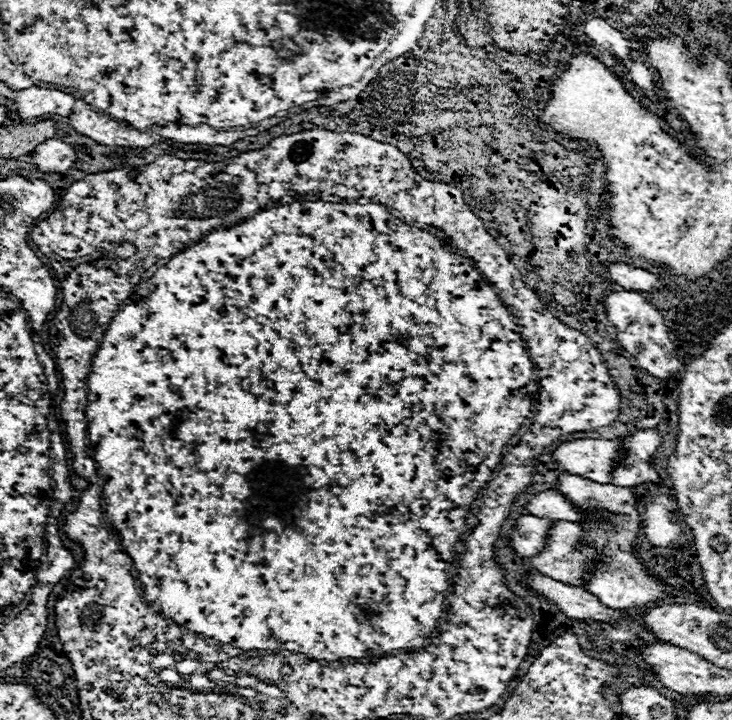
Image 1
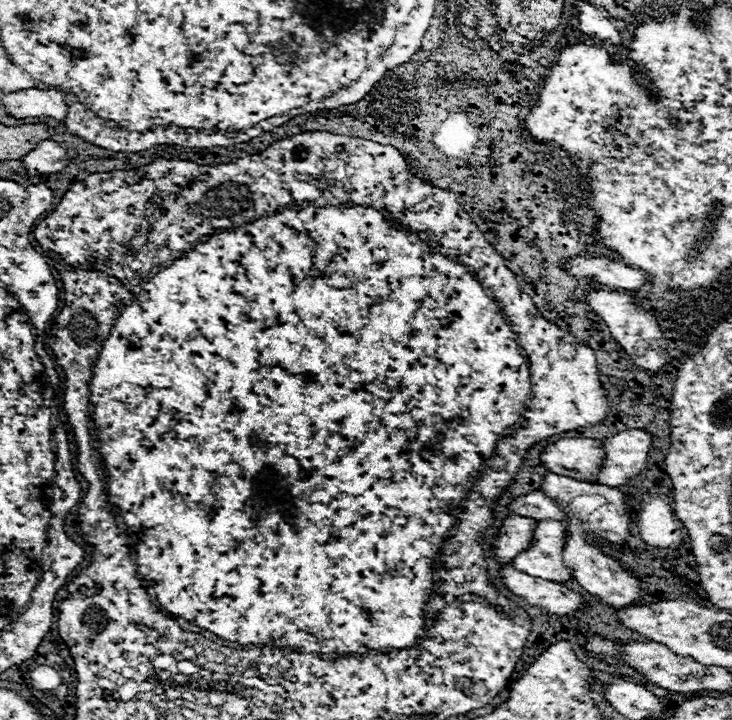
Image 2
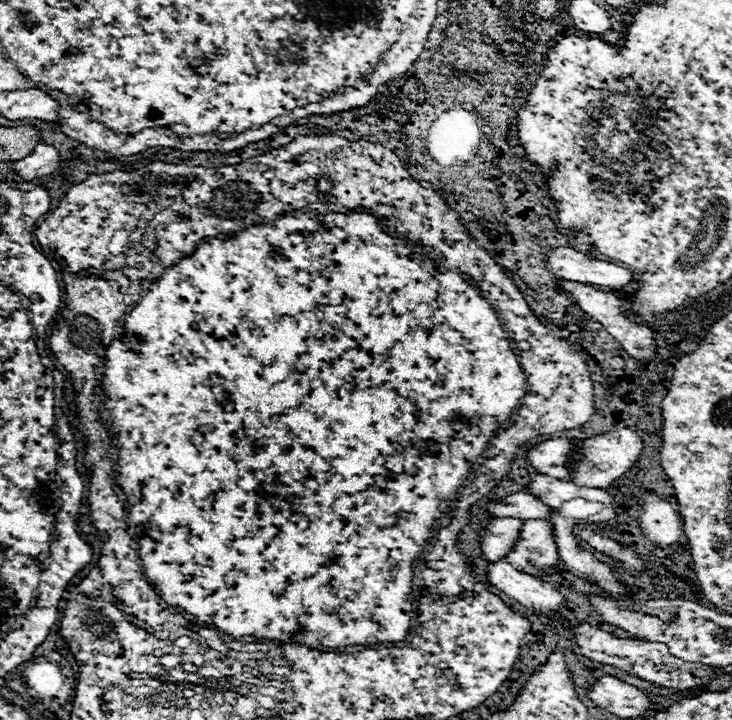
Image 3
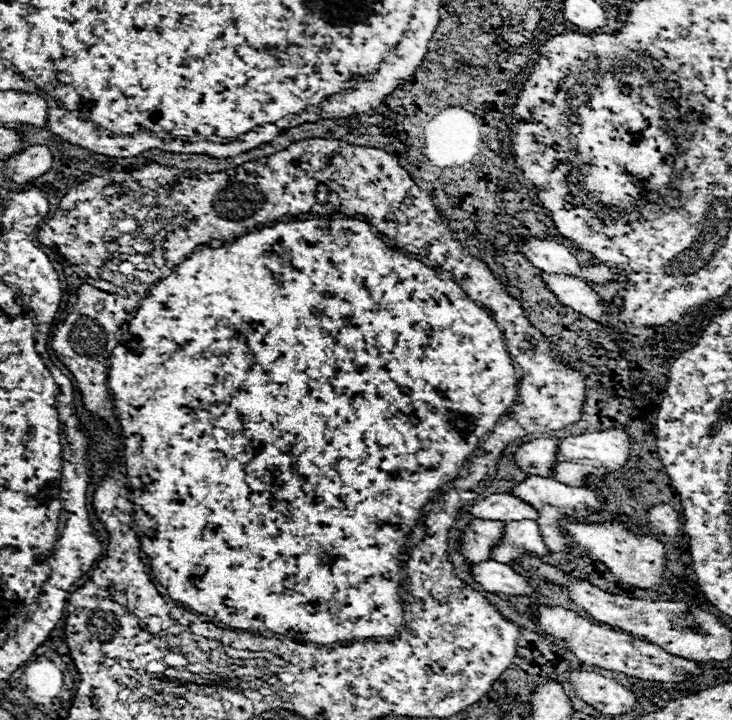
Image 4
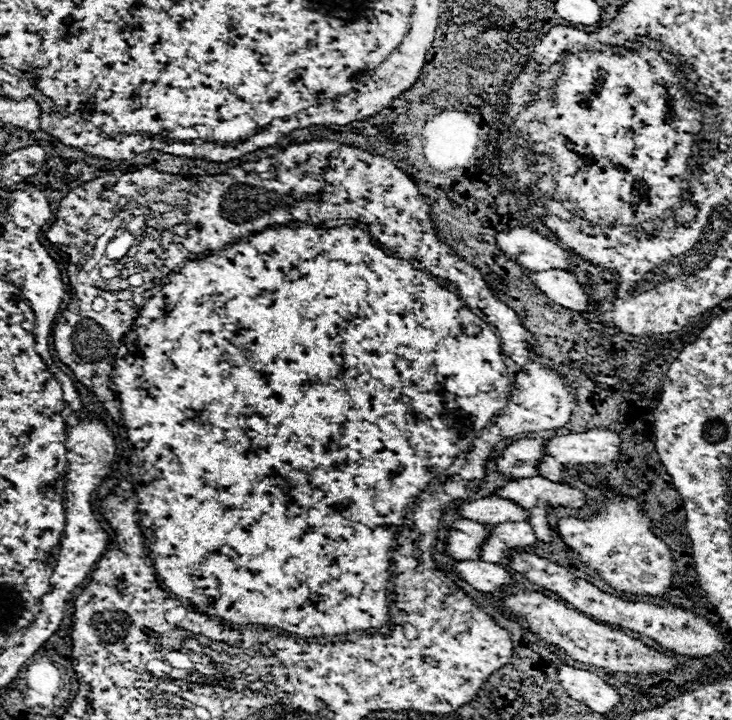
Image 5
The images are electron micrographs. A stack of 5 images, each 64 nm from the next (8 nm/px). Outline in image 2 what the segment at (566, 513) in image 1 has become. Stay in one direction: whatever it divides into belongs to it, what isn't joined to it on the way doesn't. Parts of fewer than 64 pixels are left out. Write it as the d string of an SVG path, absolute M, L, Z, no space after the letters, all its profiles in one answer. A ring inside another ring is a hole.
M530 492L526 496L518 496L510 502L510 512L524 516L524 518L534 518L534 520L564 520L566 514L564 510L550 500L548 496L544 496L542 492Z

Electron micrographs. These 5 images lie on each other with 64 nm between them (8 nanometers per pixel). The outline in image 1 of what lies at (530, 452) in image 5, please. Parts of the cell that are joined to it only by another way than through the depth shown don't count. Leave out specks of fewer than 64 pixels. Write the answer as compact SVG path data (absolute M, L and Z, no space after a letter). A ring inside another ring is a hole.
M594 438L562 442L552 454L558 470L588 478L592 482L610 482L610 472L620 456L618 440Z

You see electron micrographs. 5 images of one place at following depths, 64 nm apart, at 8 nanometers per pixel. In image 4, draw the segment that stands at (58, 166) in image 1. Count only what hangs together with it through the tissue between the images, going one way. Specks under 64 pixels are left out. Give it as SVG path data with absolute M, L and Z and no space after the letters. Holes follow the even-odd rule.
M28 146L18 152L18 156L10 156L4 162L4 176L12 184L26 184L32 178L48 172L52 166L52 154L46 146Z

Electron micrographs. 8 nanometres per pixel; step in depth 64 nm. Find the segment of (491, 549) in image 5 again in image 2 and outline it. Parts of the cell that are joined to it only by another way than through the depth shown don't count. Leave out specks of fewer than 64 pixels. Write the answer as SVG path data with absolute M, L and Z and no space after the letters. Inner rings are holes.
M538 520L532 544L512 558L512 566L536 578L562 582L572 578L562 562L566 530L560 520Z

